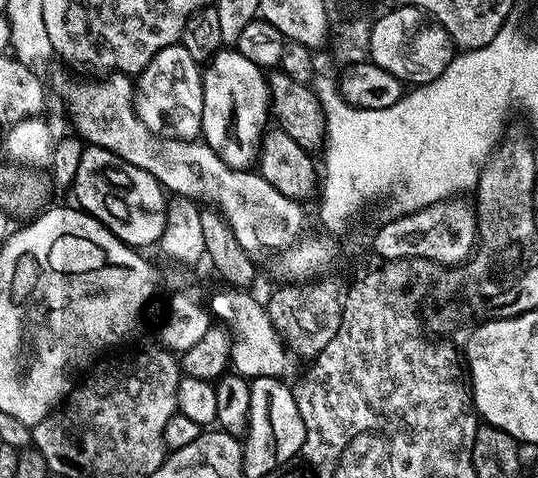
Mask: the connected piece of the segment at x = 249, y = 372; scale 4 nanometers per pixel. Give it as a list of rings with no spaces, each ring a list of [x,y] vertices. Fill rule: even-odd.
[[[226,289],[215,300],[210,300],[209,306],[216,320],[222,321],[232,332],[243,334],[243,343],[236,342],[232,346],[230,364],[240,376],[248,380],[257,377],[283,379],[286,371],[291,367],[291,355],[287,343],[284,342],[279,330],[273,325],[266,306],[259,303],[247,289]],[[224,319],[224,320],[221,320]],[[236,367],[236,368],[235,368]]]

